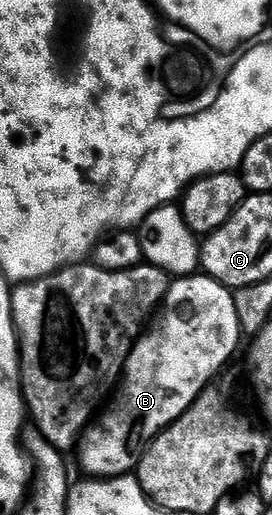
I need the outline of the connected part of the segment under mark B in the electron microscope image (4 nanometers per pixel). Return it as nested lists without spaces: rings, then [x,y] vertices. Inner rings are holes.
[[[203,273],[177,278],[169,286],[168,295],[154,322],[132,346],[124,366],[122,382],[114,398],[83,436],[78,456],[81,465],[88,470],[85,472],[89,476],[105,479],[115,479],[117,475],[135,472],[140,464],[140,456],[156,440],[157,435],[165,431],[175,419],[182,417],[182,413],[186,413],[186,409],[190,409],[196,398],[219,376],[216,374],[231,361],[240,337],[242,328],[238,309],[235,308],[235,297],[229,288]]]

